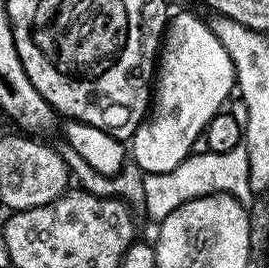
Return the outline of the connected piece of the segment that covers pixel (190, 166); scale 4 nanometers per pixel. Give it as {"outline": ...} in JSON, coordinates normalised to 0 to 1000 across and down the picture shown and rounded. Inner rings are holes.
{"outline":[[[903,530],[877,541],[859,567],[784,571],[755,560],[747,575],[732,571],[706,571],[636,642],[539,649],[532,716],[543,806],[595,828],[680,757],[784,720],[855,724],[903,761],[937,750],[929,601],[918,597],[918,552]]]}

